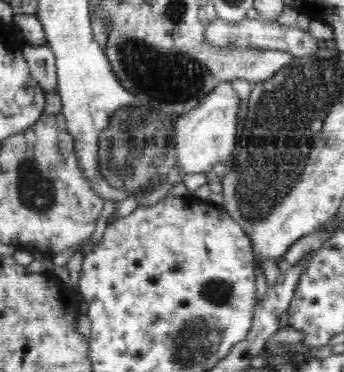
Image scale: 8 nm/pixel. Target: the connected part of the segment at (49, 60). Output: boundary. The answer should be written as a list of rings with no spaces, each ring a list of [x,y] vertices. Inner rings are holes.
[[[26,42],[21,49],[34,80],[44,92],[57,90],[57,72],[54,51],[49,45],[32,45]]]

